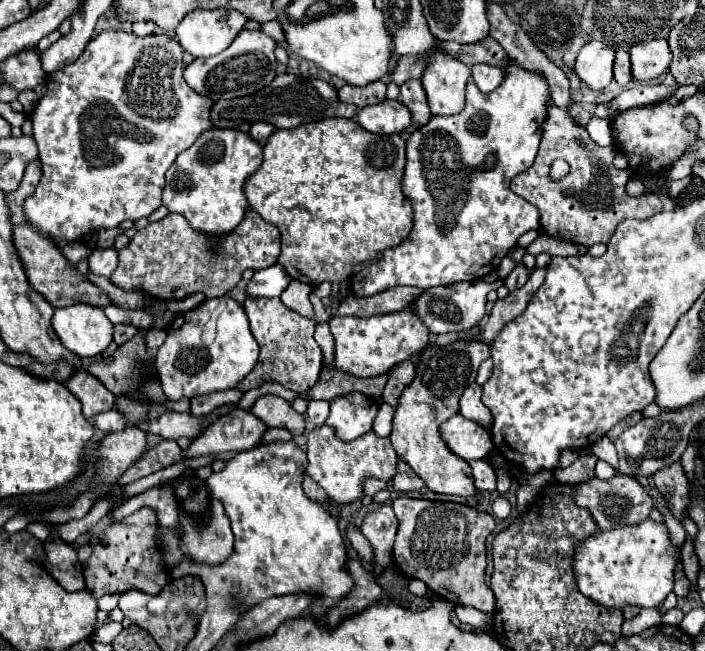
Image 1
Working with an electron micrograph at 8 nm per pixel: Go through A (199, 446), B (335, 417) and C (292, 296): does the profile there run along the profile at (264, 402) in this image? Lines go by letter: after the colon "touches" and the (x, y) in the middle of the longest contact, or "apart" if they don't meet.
A: touches (259, 418)
B: apart
C: apart

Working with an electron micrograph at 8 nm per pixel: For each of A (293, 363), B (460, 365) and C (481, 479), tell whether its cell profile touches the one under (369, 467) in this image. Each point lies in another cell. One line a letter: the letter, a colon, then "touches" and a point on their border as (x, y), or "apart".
A: apart
B: touches (393, 448)
C: apart

